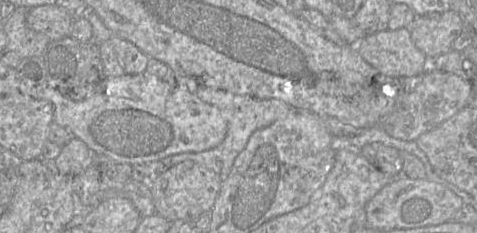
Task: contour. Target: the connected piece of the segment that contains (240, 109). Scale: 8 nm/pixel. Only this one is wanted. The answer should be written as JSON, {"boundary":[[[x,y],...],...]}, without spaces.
{"boundary":[[[198,86],[195,95],[203,102],[216,106],[227,123],[227,132],[224,140],[217,147],[196,153],[181,153],[169,156],[162,160],[166,169],[173,167],[185,160],[191,160],[214,171],[221,180],[224,180],[230,173],[234,160],[245,148],[250,136],[254,131],[267,127],[279,119],[285,118],[291,110],[291,106],[280,99],[257,99],[248,95],[234,94],[229,91],[215,89],[205,86]]]}

